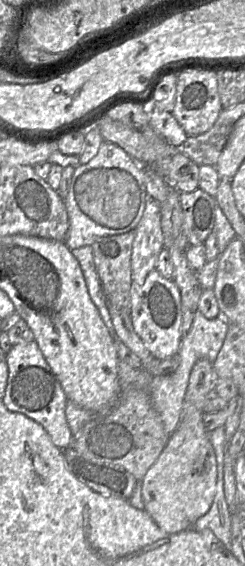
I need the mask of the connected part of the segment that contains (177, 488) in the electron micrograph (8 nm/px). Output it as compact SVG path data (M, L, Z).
M203 358L196 362L189 376L179 424L176 430L169 435L168 442L160 456L141 481L144 510L161 530L169 534L176 534L193 527L196 520L207 514L215 498L217 460L209 440L209 434L204 427L202 416L204 399L209 391L215 389L217 379L218 376L211 361Z

